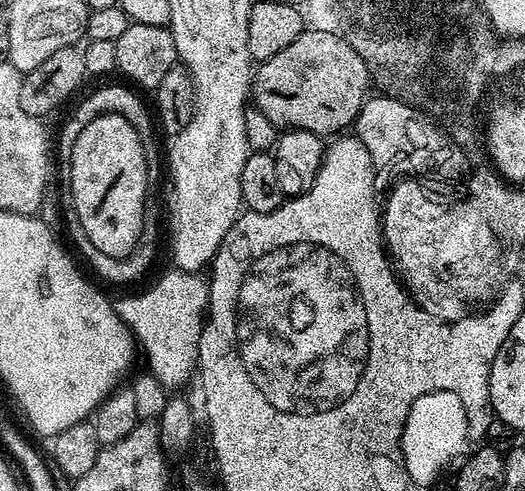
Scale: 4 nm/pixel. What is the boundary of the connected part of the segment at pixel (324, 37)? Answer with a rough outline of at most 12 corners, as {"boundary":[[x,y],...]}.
{"boundary":[[304,30],[255,68],[277,129],[332,137],[370,95],[366,61]]}

